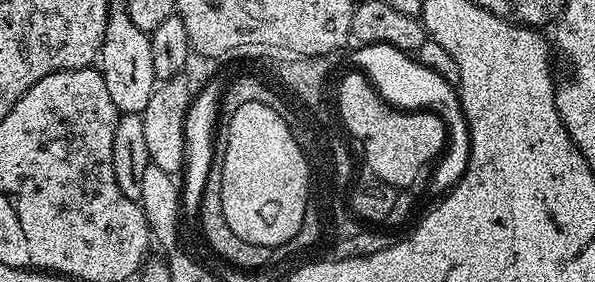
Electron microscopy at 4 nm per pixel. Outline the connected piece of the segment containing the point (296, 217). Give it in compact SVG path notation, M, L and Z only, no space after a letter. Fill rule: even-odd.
M264 102L238 105L226 121L222 215L246 243L279 247L297 240L309 191L308 159L281 117Z

